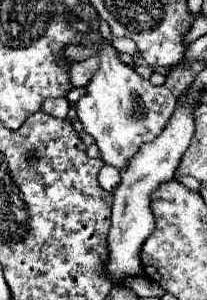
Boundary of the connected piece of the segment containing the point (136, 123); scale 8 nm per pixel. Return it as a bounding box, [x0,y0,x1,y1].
[75,40,177,170]

